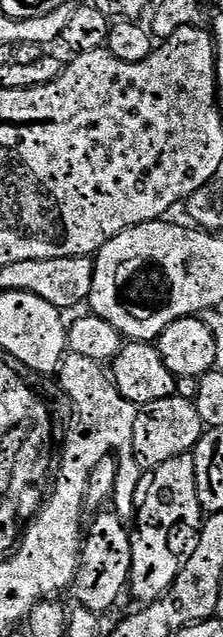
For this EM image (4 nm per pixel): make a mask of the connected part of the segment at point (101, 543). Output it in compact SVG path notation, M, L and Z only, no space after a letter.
M99 513L94 524L83 539L82 554L76 577L70 589L71 599L90 611L104 614L127 589L131 570L131 544L133 542L129 527L114 514Z

